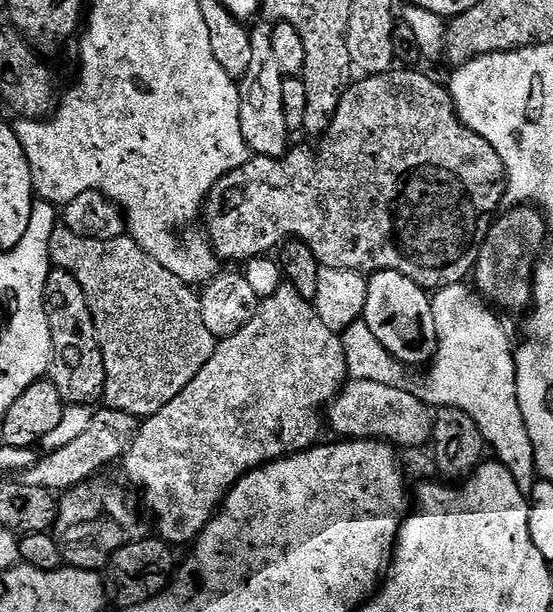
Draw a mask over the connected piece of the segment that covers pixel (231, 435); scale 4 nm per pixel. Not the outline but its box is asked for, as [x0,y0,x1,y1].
[123,283,348,546]

